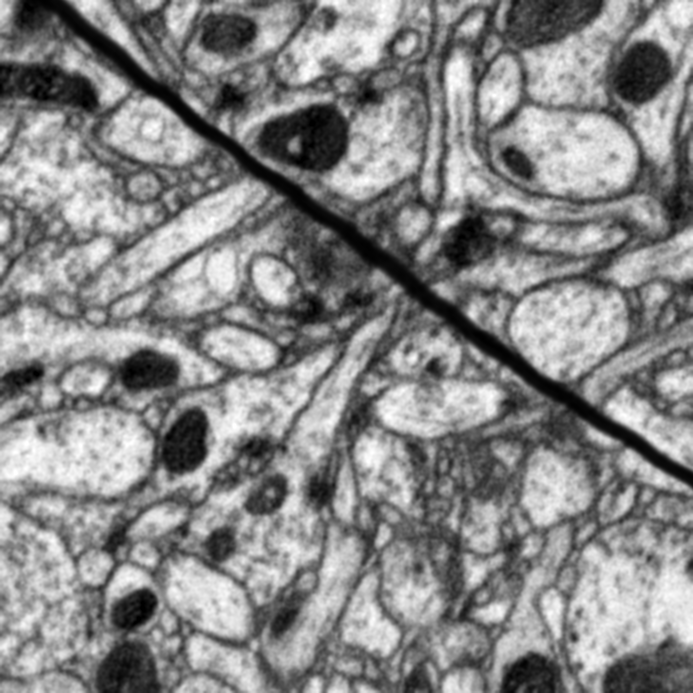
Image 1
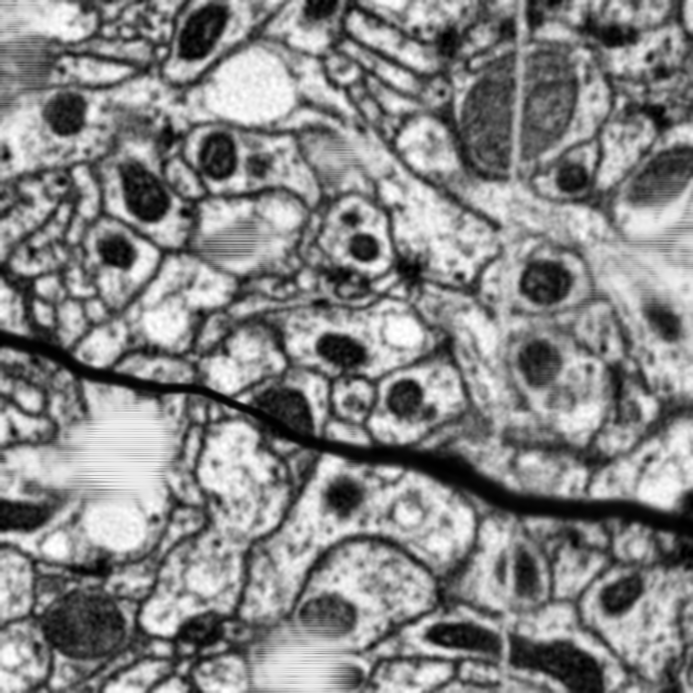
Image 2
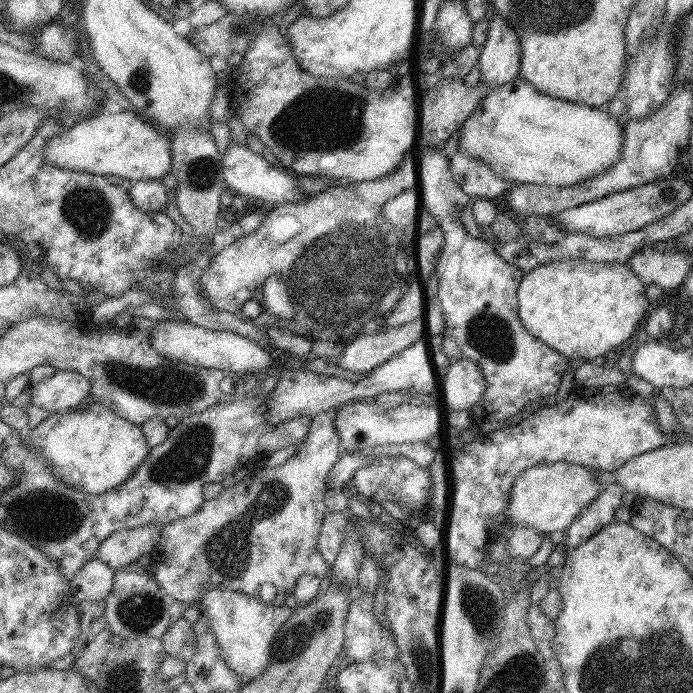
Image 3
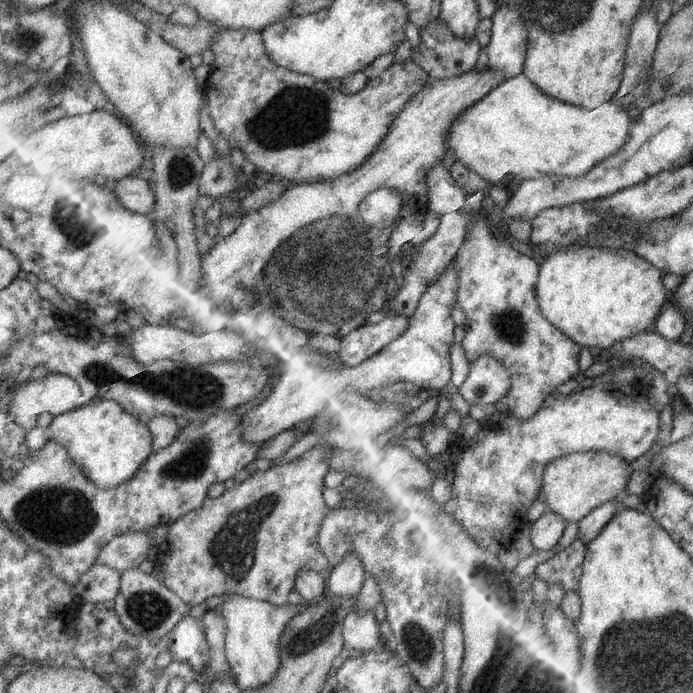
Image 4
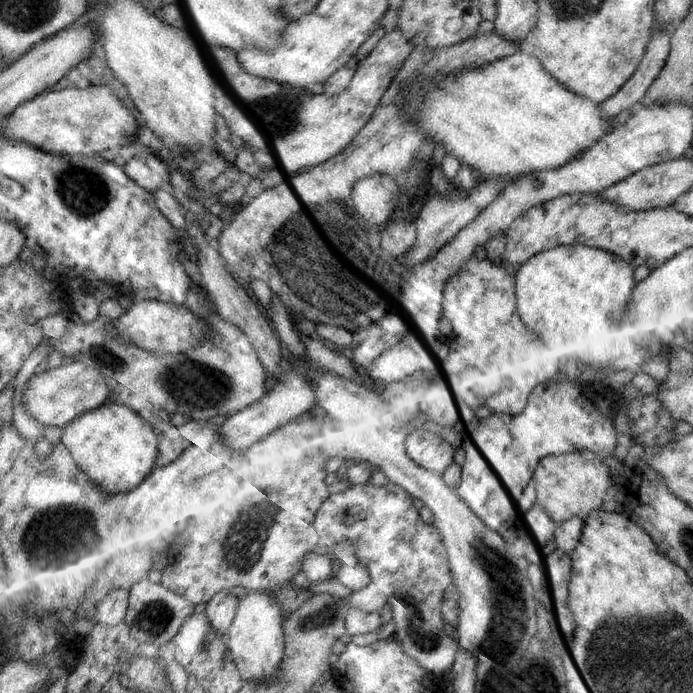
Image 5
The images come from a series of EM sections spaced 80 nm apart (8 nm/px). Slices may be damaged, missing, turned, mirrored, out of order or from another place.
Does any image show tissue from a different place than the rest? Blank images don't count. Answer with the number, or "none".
2

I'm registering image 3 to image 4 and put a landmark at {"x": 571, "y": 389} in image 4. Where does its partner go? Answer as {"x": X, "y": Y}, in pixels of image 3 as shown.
{"x": 553, "y": 397}

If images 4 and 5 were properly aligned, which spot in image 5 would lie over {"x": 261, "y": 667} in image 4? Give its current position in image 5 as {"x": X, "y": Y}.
{"x": 260, "y": 650}

